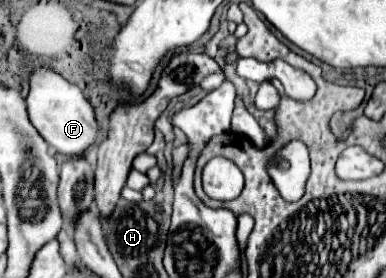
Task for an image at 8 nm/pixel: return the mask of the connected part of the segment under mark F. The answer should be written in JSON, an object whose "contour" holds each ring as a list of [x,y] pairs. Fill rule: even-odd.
{"contour":[[[36,68],[30,76],[30,92],[26,96],[26,104],[30,122],[58,154],[82,158],[86,150],[98,142],[100,126],[92,104],[84,98],[76,84],[70,84],[58,72],[50,68]]]}

